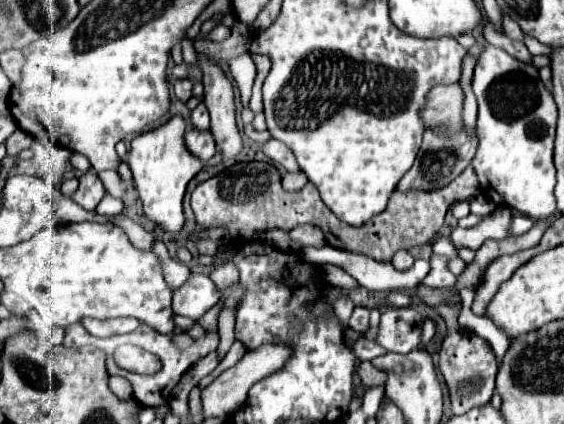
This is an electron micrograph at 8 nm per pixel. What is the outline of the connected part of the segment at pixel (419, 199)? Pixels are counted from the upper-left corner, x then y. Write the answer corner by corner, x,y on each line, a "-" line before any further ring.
238,162
230,166
228,170
208,178
206,182
198,184
192,192
192,210
196,214
196,222
202,228
216,228
222,226
230,232
232,238
244,238
250,240
254,232
264,232
272,228
292,230
302,224
312,224
320,228
326,236
326,242
334,248
366,254
374,260
388,262
394,252
398,250
410,250
414,246
422,246
428,240
432,240
438,230
444,224
444,216
448,212
448,206
460,200
470,200
478,194
478,178
472,166
468,166
456,182
450,182
448,186
432,192
424,190
406,190
400,192
398,188
392,192
388,206
382,214
368,220
364,226
350,226
342,220
338,220
328,206
322,204
320,194
316,194
316,188
312,184
306,184
298,192
286,192
280,182
280,172
276,166
266,162

